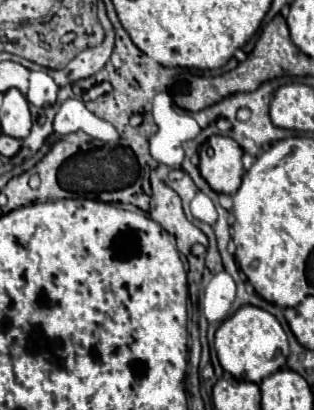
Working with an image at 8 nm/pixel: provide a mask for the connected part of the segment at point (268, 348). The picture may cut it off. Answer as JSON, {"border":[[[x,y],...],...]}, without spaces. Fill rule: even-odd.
{"border":[[[243,306],[219,326],[215,334],[215,352],[225,372],[235,376],[237,380],[259,384],[263,378],[285,366],[289,356],[289,342],[273,314],[257,306]]]}

